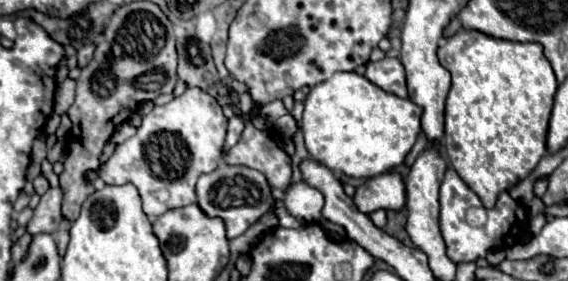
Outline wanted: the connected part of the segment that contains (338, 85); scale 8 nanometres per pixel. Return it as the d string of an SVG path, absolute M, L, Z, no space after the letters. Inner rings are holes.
M335 73L327 83L315 85L305 97L301 119L309 155L331 171L355 179L369 179L401 165L417 141L421 107L411 99L391 95L357 73Z

